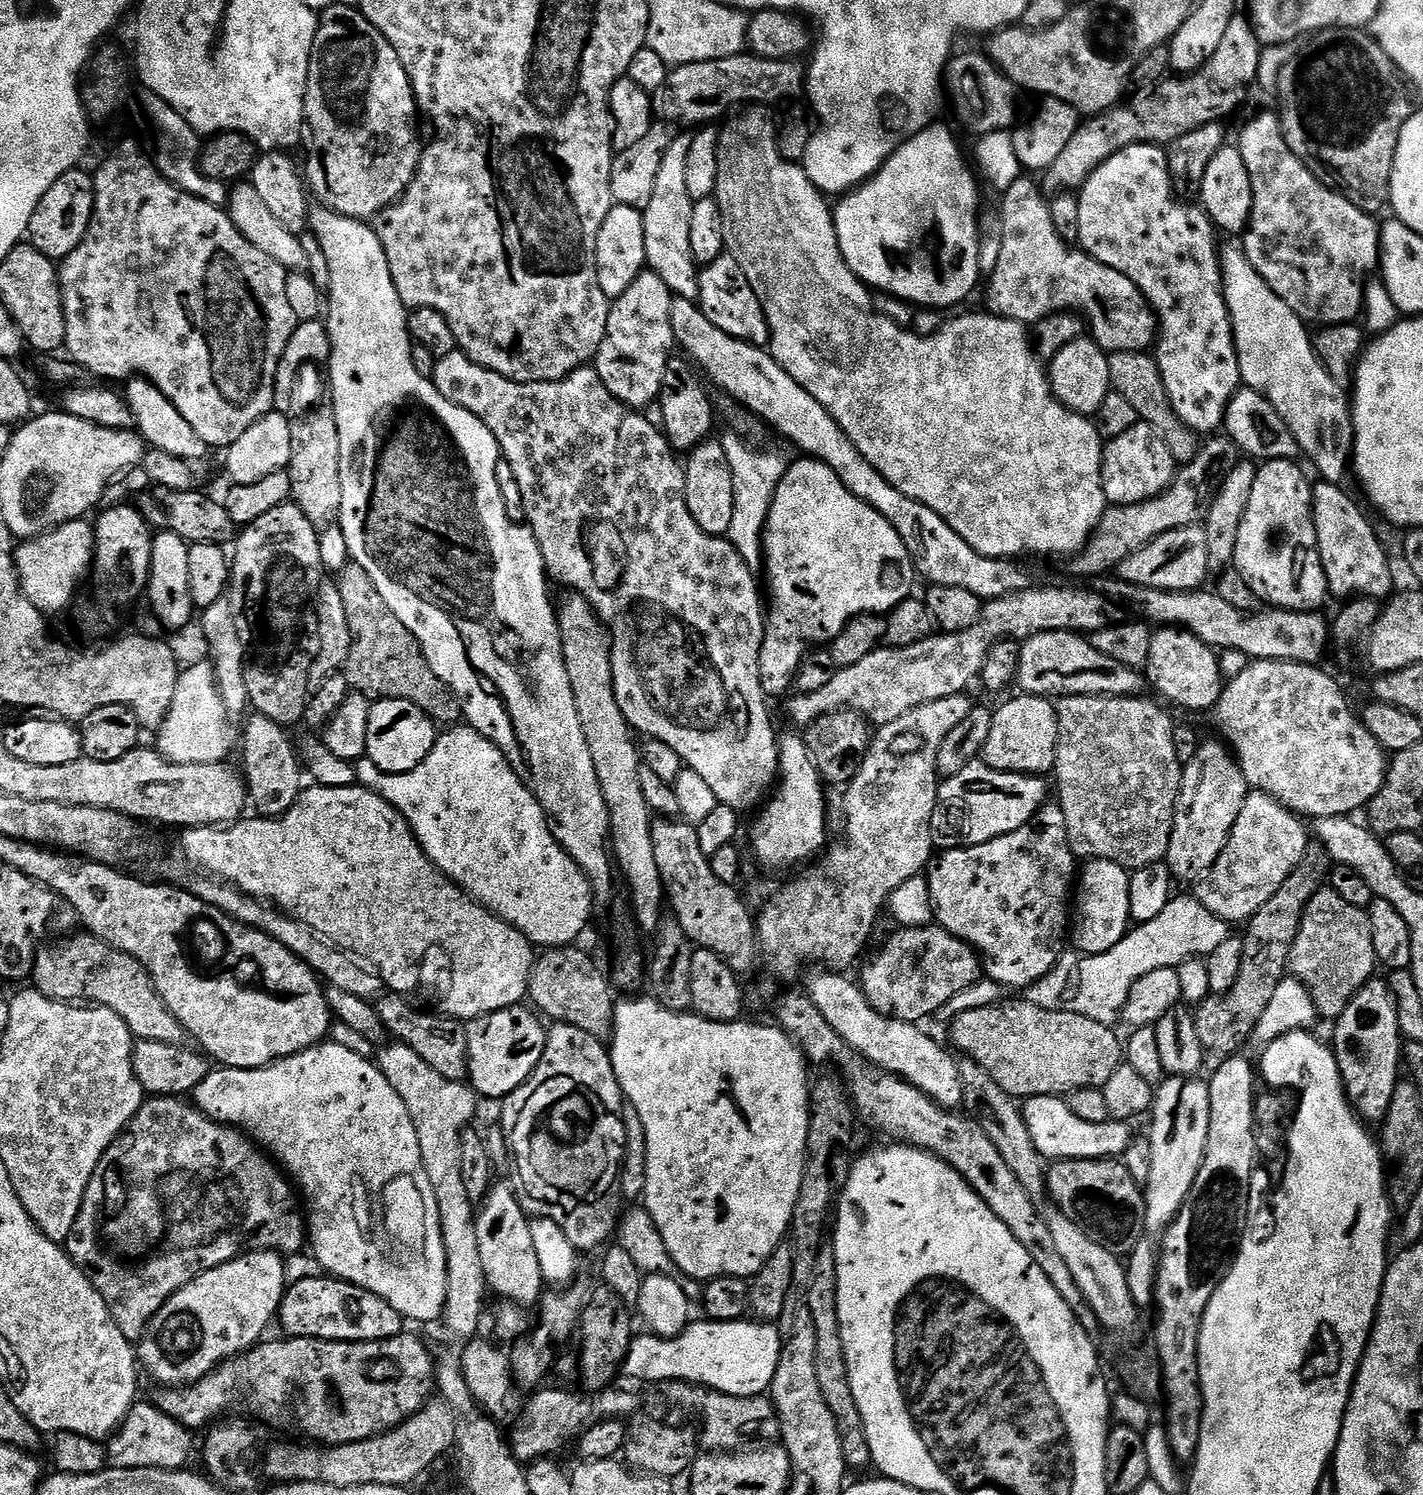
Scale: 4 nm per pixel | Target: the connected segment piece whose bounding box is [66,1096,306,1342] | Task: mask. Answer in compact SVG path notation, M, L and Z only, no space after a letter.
M158 1096L145 1099L143 1106L138 1110L138 1114L134 1114L128 1127L102 1154L102 1158L86 1186L86 1194L82 1198L78 1218L74 1222L74 1230L70 1230L66 1241L66 1251L68 1257L74 1262L74 1266L78 1266L78 1270L82 1270L82 1274L86 1274L86 1278L90 1278L90 1282L96 1287L98 1294L102 1294L118 1330L122 1330L122 1334L128 1340L139 1342L148 1329L148 1324L154 1318L154 1314L158 1314L158 1310L162 1310L165 1302L206 1270L214 1270L234 1258L243 1256L246 1252L265 1251L295 1254L301 1251L305 1244L306 1216L302 1211L301 1201L298 1199L293 1185L286 1179L285 1173L239 1128L219 1124L218 1121L210 1119L206 1113L196 1107L195 1103L185 1102L175 1096Z

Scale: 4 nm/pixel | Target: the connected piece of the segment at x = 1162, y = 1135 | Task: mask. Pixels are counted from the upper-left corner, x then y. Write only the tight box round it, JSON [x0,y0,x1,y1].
[1143,1076,1210,1237]

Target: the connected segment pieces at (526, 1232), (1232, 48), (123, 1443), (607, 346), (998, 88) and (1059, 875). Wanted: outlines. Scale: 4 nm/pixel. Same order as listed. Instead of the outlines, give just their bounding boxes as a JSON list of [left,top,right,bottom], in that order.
[[476,1183,546,1306],[1046,14,1262,190],[106,1402,193,1469],[594,270,676,410],[946,52,1020,137],[926,802,1078,989]]

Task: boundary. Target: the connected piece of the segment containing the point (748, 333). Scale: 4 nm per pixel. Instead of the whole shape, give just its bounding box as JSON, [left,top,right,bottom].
[699,255,769,348]

